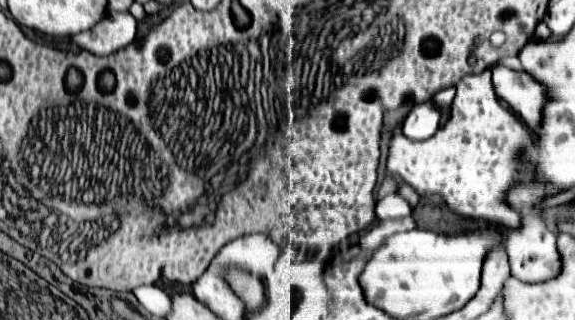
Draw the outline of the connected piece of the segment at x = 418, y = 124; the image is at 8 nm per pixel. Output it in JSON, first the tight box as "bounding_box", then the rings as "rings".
{"bounding_box":[404,101,440,141],"rings":[[[432,101],[418,103],[404,119],[404,135],[410,137],[412,141],[426,141],[436,133],[438,121],[440,121],[440,111],[434,107]]]}

